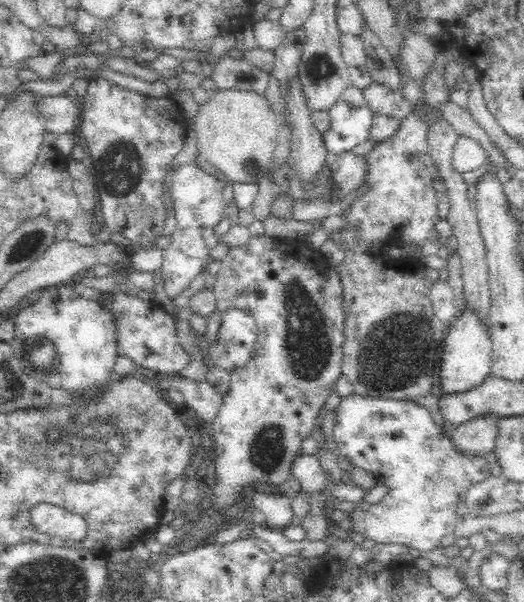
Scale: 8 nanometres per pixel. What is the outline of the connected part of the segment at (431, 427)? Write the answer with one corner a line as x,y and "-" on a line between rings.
350,395
342,397
334,412
333,440
340,455
349,456
390,488
379,502
365,505
363,513
350,514
345,528
376,543
405,546
414,554
436,551
442,538
455,532
461,491
490,475
486,460
460,456
440,434
430,413
409,399

